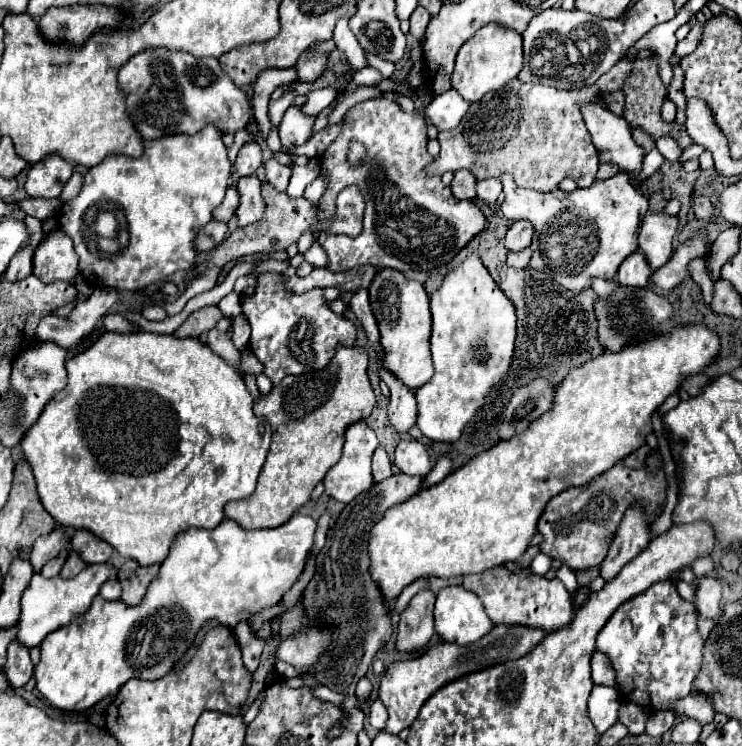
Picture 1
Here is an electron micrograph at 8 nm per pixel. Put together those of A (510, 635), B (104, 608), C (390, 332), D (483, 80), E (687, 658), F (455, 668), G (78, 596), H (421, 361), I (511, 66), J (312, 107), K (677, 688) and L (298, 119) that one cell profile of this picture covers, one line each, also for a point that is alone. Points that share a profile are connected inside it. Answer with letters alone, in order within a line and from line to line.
A F
B
C H
D I
E K
G
J
L

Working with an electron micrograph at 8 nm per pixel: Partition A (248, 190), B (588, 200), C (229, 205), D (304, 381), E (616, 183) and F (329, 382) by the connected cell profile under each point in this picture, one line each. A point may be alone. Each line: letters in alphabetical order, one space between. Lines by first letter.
A
B E
C
D F

